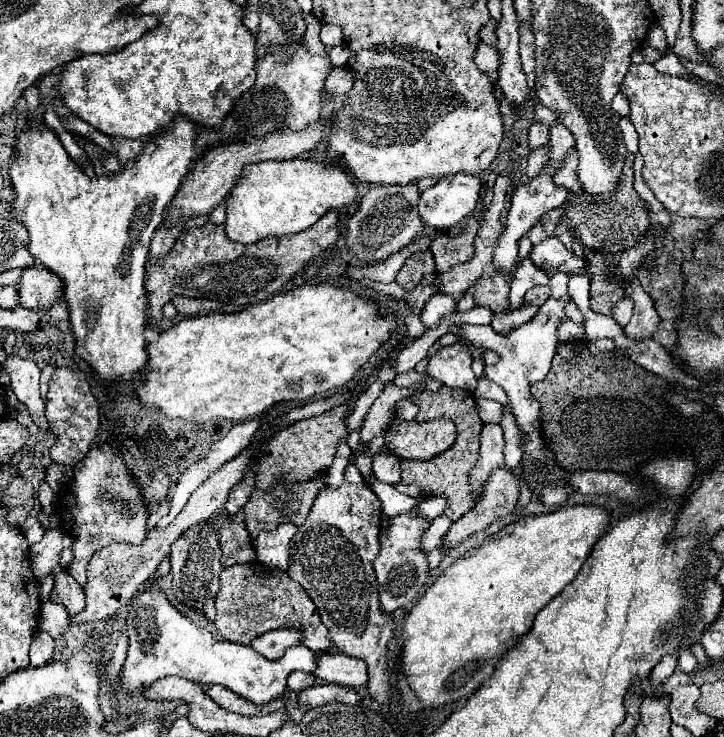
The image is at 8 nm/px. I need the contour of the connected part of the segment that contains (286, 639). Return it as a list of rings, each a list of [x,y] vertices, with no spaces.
[[[278,629],[260,635],[258,639],[252,639],[250,647],[258,653],[262,653],[266,659],[280,659],[288,647],[300,645],[302,633],[296,629]]]

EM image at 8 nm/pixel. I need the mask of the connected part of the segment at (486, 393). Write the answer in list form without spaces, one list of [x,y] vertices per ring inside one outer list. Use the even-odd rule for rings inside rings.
[[[480,377],[478,379],[474,395],[477,399],[496,399],[496,401],[500,401],[500,403],[504,403],[504,405],[508,403],[508,397],[506,397],[506,393],[502,391],[502,387],[498,387],[496,383],[488,381],[486,377]]]

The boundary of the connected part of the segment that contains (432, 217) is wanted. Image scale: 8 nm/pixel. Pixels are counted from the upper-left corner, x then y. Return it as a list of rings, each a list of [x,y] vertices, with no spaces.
[[[466,173],[440,179],[434,187],[420,195],[418,211],[424,225],[448,229],[462,217],[470,215],[480,197],[480,179]]]

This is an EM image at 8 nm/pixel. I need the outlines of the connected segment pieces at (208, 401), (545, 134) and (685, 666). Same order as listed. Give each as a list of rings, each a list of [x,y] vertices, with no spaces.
[[[328,283],[322,285],[304,285],[304,287],[296,287],[288,293],[280,293],[274,295],[272,299],[260,303],[260,305],[252,305],[240,313],[210,313],[210,315],[200,315],[200,317],[186,317],[180,323],[172,325],[170,329],[160,333],[160,339],[154,343],[148,343],[148,363],[142,371],[138,371],[138,375],[132,381],[132,389],[138,397],[138,401],[142,405],[150,405],[154,409],[158,409],[160,413],[168,415],[170,419],[186,419],[186,421],[194,421],[194,423],[206,423],[210,419],[216,417],[224,417],[230,421],[244,421],[244,419],[252,419],[260,413],[264,413],[266,409],[270,409],[274,403],[280,401],[304,401],[312,395],[320,395],[326,391],[334,391],[338,387],[342,387],[344,383],[348,383],[350,379],[356,377],[358,369],[364,367],[368,363],[368,359],[374,355],[374,351],[380,347],[382,341],[386,341],[390,337],[390,333],[394,333],[398,327],[396,317],[392,313],[378,317],[376,313],[376,305],[354,295],[350,289],[342,289],[342,287],[334,287]]]
[[[532,123],[530,127],[530,135],[528,135],[528,147],[530,149],[538,149],[538,147],[544,147],[548,143],[548,137],[550,137],[550,129],[542,123]]]
[[[690,651],[680,653],[680,657],[678,657],[678,667],[680,667],[682,673],[692,673],[692,671],[696,669],[696,665],[698,665],[698,661],[696,661],[696,657],[694,657]]]

